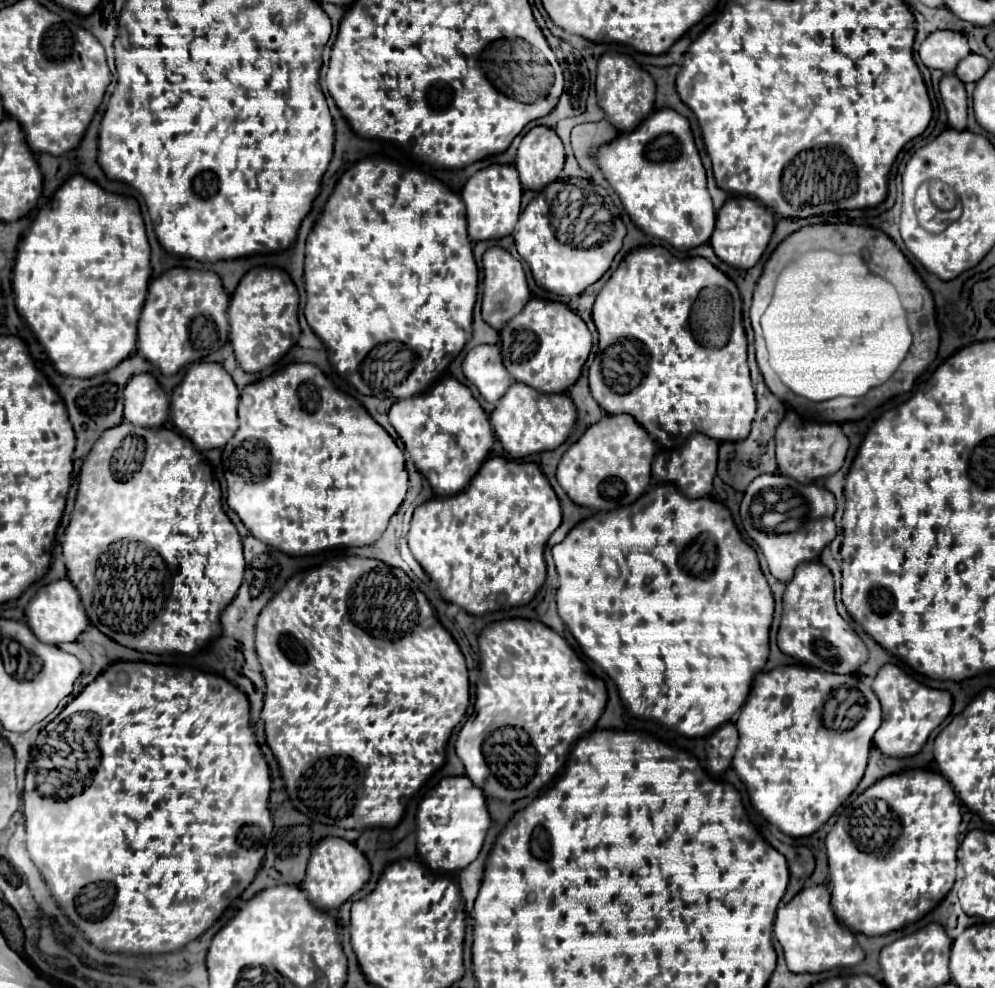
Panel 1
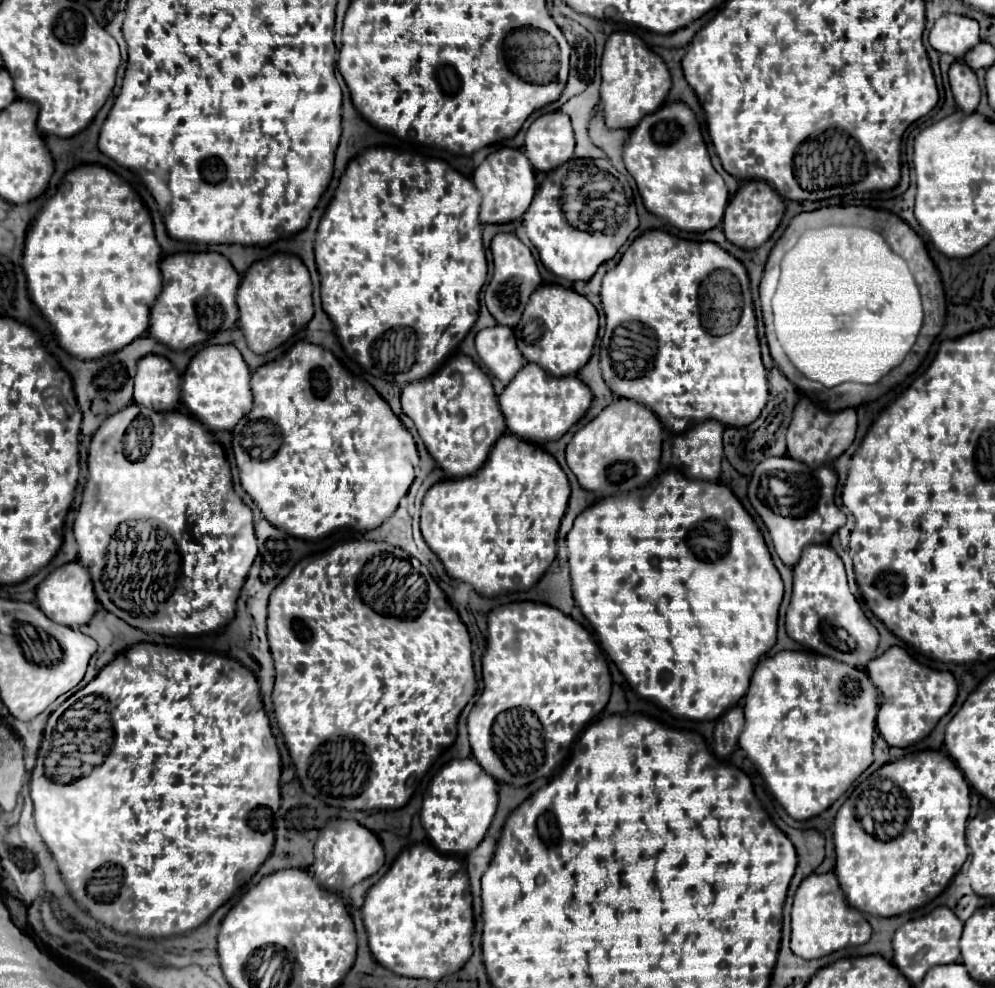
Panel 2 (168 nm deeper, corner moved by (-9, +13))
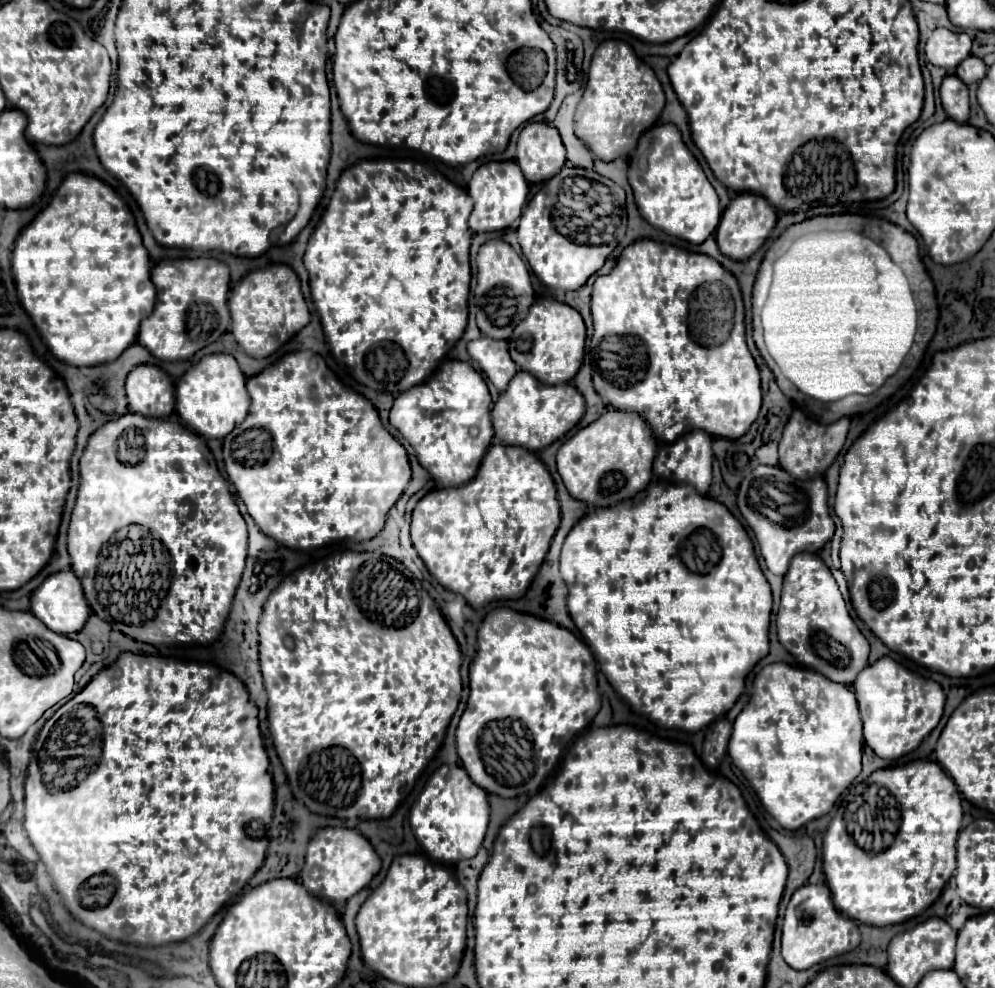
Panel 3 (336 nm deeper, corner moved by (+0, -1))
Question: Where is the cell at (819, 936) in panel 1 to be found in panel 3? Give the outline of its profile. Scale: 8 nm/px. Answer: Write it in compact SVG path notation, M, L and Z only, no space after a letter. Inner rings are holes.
M804 884L792 894L784 914L784 926L782 926L782 958L794 970L806 970L822 960L850 952L858 944L860 944L858 924L842 916L834 908L826 884Z

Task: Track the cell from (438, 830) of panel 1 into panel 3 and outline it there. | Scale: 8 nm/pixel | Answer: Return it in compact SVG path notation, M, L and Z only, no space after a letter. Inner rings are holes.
M440 766L424 792L418 796L410 810L410 826L416 840L426 848L428 858L442 862L458 862L464 858L474 858L482 846L486 826L488 826L488 794L476 786L462 766Z

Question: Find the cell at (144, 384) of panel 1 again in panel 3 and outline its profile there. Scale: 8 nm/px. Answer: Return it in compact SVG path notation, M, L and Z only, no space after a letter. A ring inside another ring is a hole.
M136 366L128 374L126 394L130 412L152 418L168 418L174 410L174 382L158 366Z

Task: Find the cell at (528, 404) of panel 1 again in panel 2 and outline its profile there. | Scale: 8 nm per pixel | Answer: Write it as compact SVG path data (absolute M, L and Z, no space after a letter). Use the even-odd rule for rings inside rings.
M525 364L511 380L511 384L505 386L503 394L499 396L499 406L505 416L507 428L515 436L527 442L543 444L549 440L559 440L575 422L579 422L579 418L587 412L591 400L591 390L577 376L555 378L545 374L545 370L537 364Z

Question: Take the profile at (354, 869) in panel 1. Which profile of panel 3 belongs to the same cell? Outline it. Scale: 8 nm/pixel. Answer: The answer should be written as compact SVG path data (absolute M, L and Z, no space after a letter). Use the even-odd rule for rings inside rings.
M320 828L308 844L306 864L300 872L300 880L316 898L326 898L332 902L346 902L358 894L380 870L380 856L374 852L372 844L358 832L350 828Z

